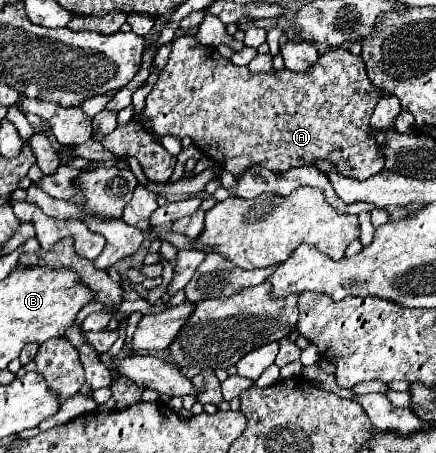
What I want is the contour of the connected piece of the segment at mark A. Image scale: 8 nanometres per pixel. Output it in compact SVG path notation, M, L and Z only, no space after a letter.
M191 35L177 37L171 45L173 49L169 63L151 89L143 111L143 117L151 121L157 135L173 135L177 139L191 137L203 153L213 155L213 159L235 177L251 165L261 165L265 169L283 173L291 167L313 165L317 159L329 159L341 173L361 181L383 171L385 159L369 133L369 119L379 99L389 97L391 93L381 89L377 91L377 87L369 81L365 63L359 55L337 47L319 55L317 63L301 73L289 69L251 73L247 67L237 67L229 59L221 57L217 49L203 47Z

